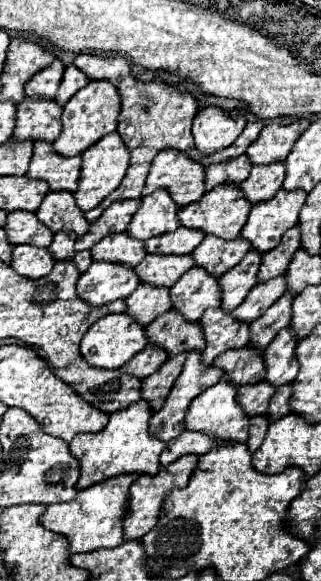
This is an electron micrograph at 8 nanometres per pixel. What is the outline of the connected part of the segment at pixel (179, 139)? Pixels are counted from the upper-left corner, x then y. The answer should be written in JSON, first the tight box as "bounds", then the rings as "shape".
{"bounds":[74,53,198,223],"shape":[[[78,53],[74,59],[74,65],[78,69],[82,69],[90,79],[108,79],[112,81],[112,85],[116,85],[116,89],[120,91],[122,97],[122,113],[120,113],[120,121],[118,121],[118,133],[122,137],[122,141],[126,143],[126,147],[130,149],[130,167],[128,173],[124,177],[124,181],[120,183],[120,187],[108,195],[96,209],[86,211],[86,219],[90,223],[94,223],[102,211],[118,201],[118,199],[134,199],[134,197],[142,197],[142,189],[148,177],[148,169],[152,159],[156,157],[156,153],[160,149],[166,147],[174,147],[180,151],[188,151],[194,147],[192,143],[192,121],[198,113],[198,103],[196,97],[186,91],[180,89],[176,85],[168,85],[160,79],[154,81],[138,81],[132,75],[130,63],[126,57],[116,55],[116,57],[102,57],[102,55],[90,55],[90,53]]]}

